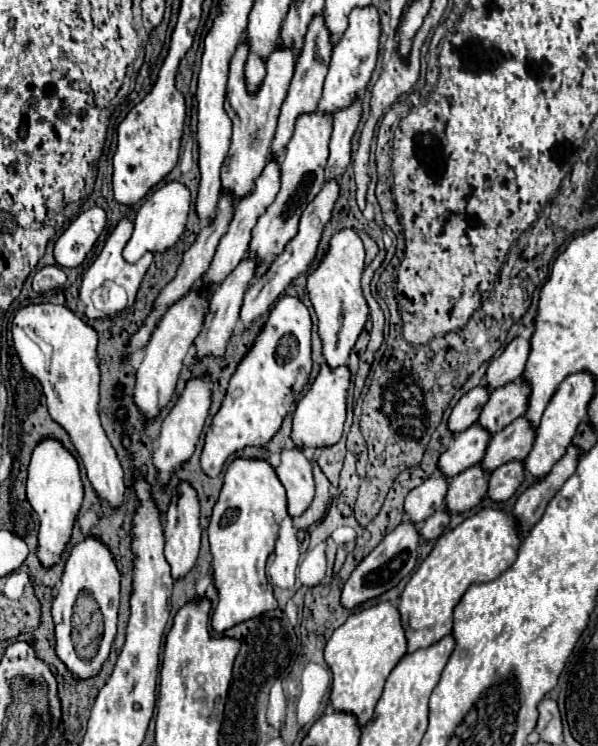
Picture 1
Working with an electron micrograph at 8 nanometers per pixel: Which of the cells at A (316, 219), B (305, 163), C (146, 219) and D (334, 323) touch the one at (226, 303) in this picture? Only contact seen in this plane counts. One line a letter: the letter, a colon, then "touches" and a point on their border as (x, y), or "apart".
A: touches (242, 301)
B: touches (252, 266)
C: apart
D: apart

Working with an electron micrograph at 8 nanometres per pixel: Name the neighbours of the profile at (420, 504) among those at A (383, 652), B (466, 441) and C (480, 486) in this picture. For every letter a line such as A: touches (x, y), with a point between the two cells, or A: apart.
A: apart
B: touches (443, 474)
C: touches (447, 492)

